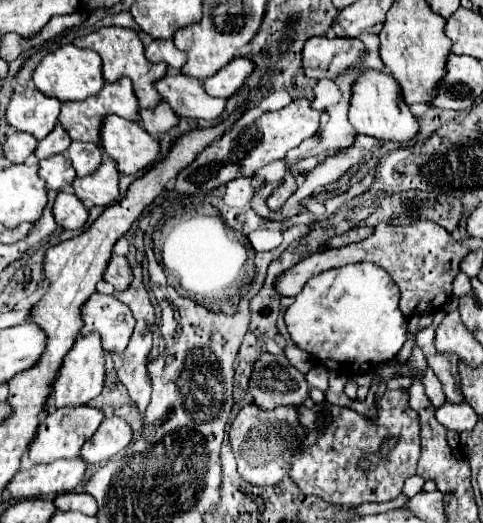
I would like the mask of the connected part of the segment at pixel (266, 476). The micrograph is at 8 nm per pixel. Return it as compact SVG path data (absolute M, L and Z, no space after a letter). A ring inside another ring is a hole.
M246 404L230 428L230 444L236 454L238 472L246 482L252 482L254 486L278 486L288 478L292 458L304 446L306 436L308 430L300 422L298 406L262 410L256 404Z

